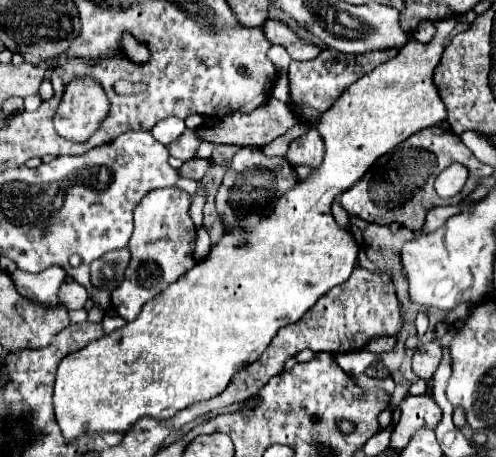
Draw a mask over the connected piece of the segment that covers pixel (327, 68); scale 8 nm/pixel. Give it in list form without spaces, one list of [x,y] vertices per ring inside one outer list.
[[[322,50],[322,54],[314,60],[308,62],[292,62],[288,68],[288,78],[290,78],[290,96],[292,96],[292,108],[298,116],[300,122],[312,126],[320,114],[324,114],[334,100],[350,86],[354,84],[362,72],[352,72],[350,70],[350,56],[340,54],[336,50]]]

